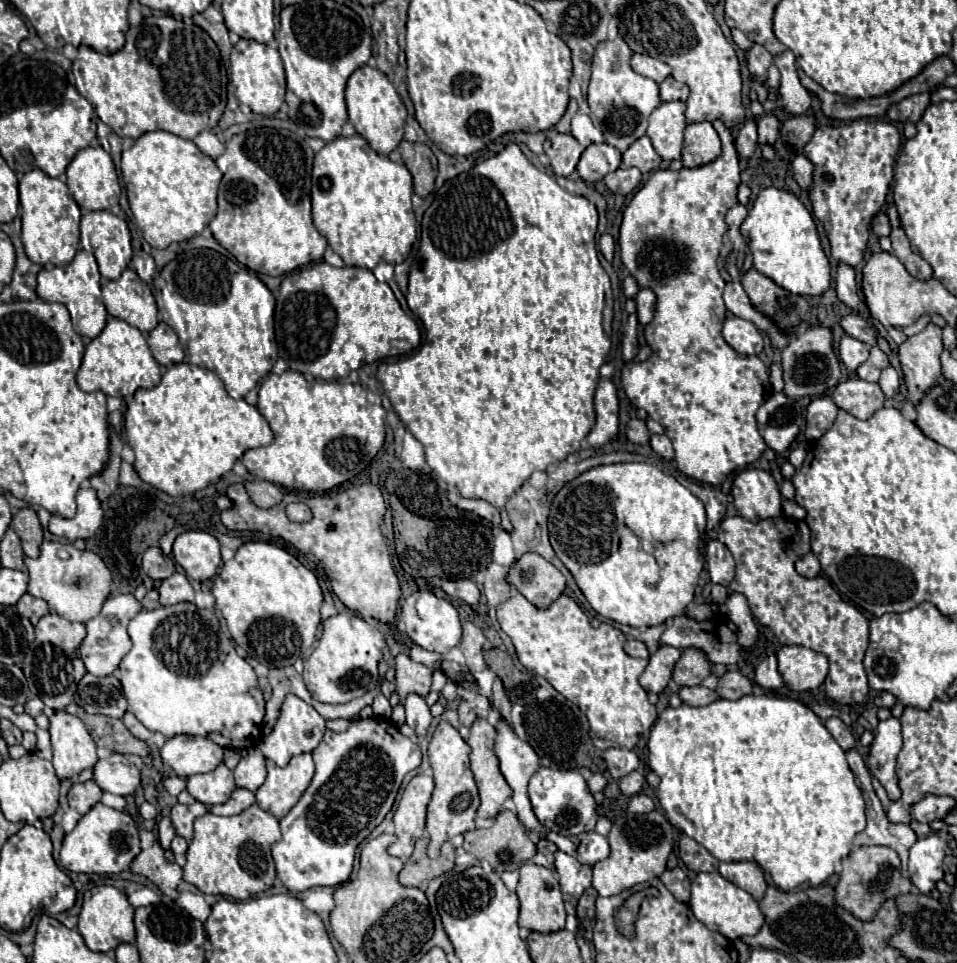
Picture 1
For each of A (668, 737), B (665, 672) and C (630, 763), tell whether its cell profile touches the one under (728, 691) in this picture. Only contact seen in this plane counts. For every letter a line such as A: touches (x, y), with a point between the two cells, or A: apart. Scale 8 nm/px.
A: touches (735, 699)
B: apart
C: apart

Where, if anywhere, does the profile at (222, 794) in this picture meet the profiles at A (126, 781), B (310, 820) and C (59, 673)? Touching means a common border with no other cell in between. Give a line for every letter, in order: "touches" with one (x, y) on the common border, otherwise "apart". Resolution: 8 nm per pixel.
A: apart
B: apart
C: apart

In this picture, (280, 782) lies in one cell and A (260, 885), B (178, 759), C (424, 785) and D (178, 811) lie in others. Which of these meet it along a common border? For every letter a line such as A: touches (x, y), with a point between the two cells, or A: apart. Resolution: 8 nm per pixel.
A: touches (267, 811)
B: apart
C: apart
D: apart

